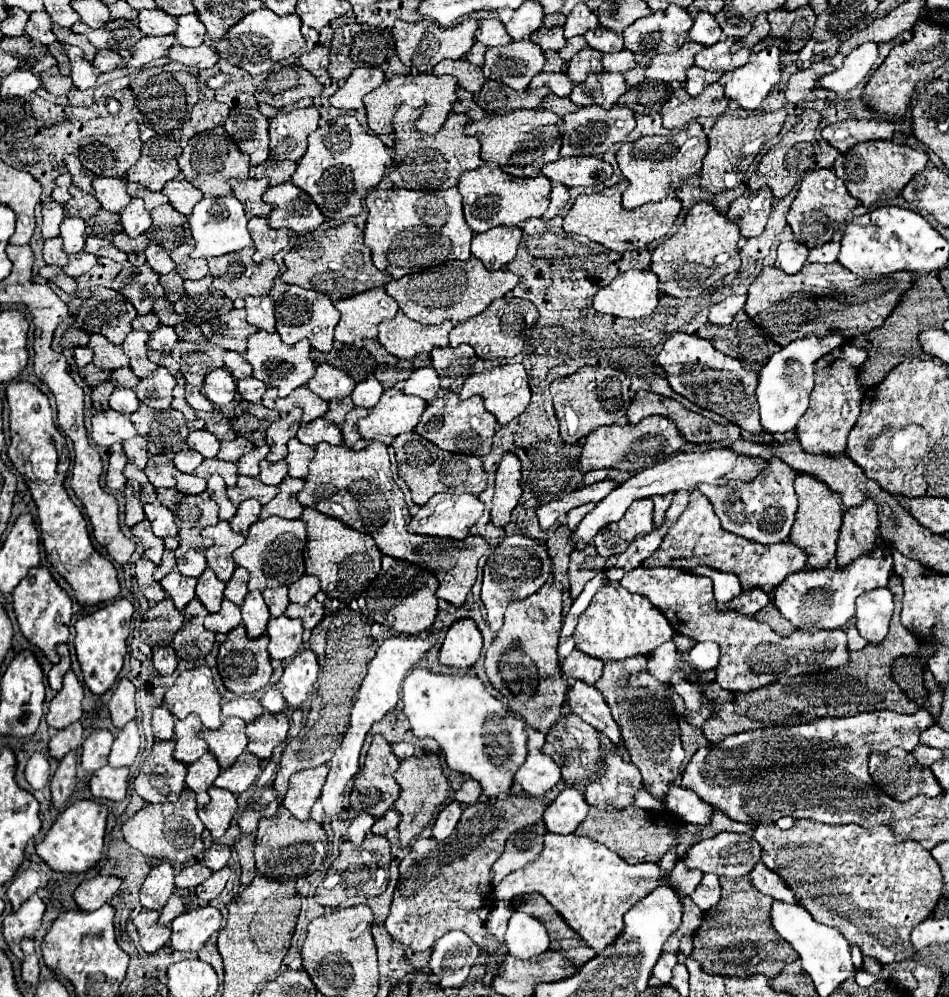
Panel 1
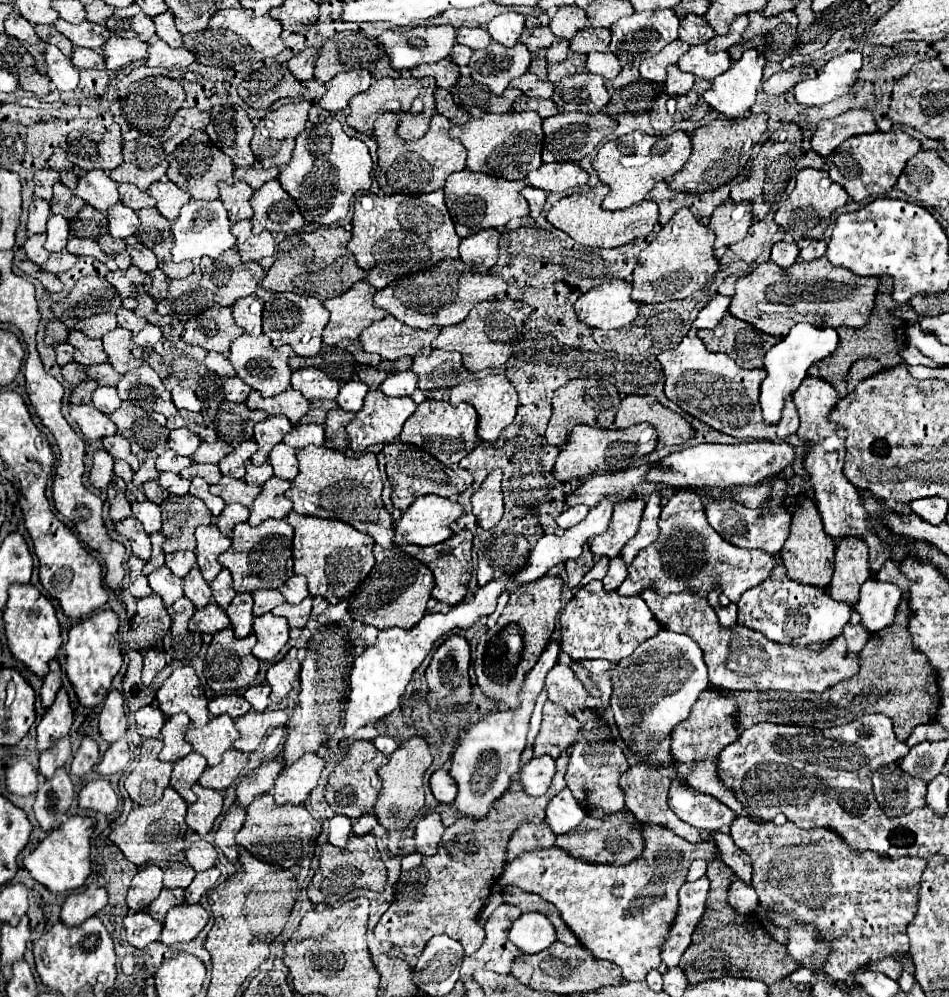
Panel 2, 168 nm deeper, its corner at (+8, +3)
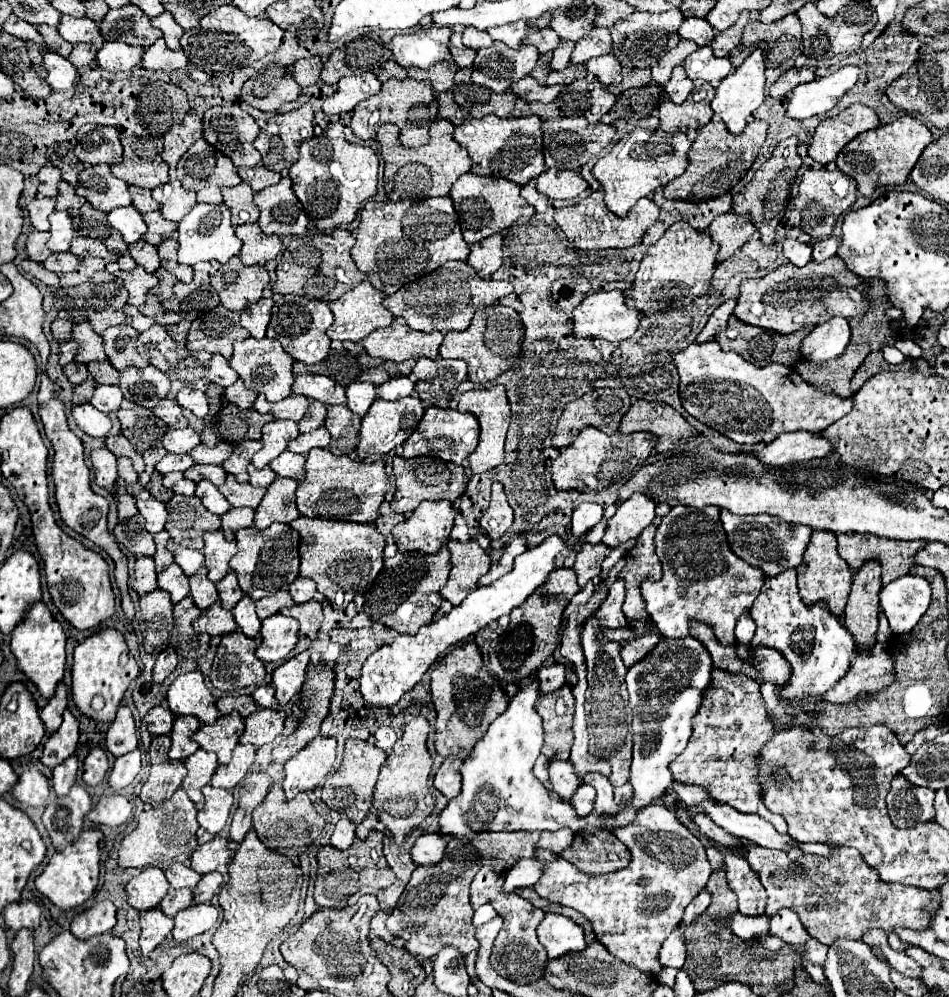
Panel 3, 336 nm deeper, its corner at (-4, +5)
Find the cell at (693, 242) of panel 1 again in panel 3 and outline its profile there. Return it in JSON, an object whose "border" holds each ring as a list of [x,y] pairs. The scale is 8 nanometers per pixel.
{"border":[[[686,219],[676,221],[658,241],[652,245],[636,273],[632,291],[628,291],[628,305],[634,305],[644,315],[652,315],[664,309],[676,309],[692,303],[696,297],[710,289],[716,269],[718,243],[704,231],[696,231]]]}

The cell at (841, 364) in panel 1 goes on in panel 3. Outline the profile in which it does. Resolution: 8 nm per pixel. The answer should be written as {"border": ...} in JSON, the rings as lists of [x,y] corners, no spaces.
{"border":[[[836,535],[838,537],[838,553],[850,565],[850,569],[858,569],[868,559],[878,559],[882,565],[882,585],[890,583],[896,577],[908,573],[914,565],[914,557],[920,549],[924,549],[924,541],[894,541],[882,539],[876,535]]]}

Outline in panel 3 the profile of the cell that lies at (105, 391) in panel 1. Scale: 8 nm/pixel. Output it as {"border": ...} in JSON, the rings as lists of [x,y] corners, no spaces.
{"border":[[[86,377],[80,385],[76,385],[74,387],[74,405],[82,405],[82,403],[88,403],[90,401],[90,397],[92,397],[92,393],[94,393],[94,389],[96,389],[96,383],[94,383],[94,379],[92,377]]]}

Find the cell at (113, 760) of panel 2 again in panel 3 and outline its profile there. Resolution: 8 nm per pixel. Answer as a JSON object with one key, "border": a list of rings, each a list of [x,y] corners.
{"border":[[[134,749],[122,757],[116,757],[114,761],[114,767],[110,771],[110,785],[120,791],[124,787],[128,787],[136,775],[140,773],[140,765],[142,765],[142,755],[140,755],[140,749]]]}

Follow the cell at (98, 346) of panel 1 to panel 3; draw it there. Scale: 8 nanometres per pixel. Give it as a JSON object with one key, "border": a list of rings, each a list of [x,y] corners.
{"border":[[[78,323],[74,327],[72,337],[78,343],[78,353],[76,353],[78,363],[92,363],[92,361],[106,361],[108,359],[104,353],[102,337],[96,335],[88,323]]]}

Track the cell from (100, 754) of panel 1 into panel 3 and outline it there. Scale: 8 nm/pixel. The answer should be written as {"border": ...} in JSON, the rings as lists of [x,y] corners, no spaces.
{"border":[[[94,747],[88,757],[84,759],[84,781],[86,785],[98,785],[108,771],[108,759],[104,749]]]}

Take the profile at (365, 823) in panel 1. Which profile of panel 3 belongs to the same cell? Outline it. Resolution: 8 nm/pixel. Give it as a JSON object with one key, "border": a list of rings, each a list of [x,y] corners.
{"border":[[[342,815],[340,821],[334,825],[330,845],[334,845],[336,849],[348,849],[354,841],[354,829],[356,829],[356,823],[352,823],[346,815]]]}

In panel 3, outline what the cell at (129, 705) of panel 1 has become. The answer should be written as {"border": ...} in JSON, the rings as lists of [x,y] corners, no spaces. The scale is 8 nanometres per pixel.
{"border":[[[120,705],[116,719],[112,721],[108,733],[106,733],[106,747],[114,757],[120,757],[138,745],[138,733],[136,723],[132,717],[132,711],[128,705]]]}

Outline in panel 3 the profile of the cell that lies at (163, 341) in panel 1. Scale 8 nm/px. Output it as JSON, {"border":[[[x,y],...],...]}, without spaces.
{"border":[[[152,325],[148,331],[140,333],[140,343],[160,343],[166,337],[168,337],[168,333],[162,325]]]}

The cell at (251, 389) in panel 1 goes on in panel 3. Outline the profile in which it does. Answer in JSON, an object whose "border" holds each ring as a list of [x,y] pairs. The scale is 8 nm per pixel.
{"border":[[[236,381],[234,385],[226,387],[224,395],[226,395],[226,399],[228,399],[230,403],[236,403],[240,409],[250,409],[250,407],[254,405],[256,397],[258,397],[258,395],[256,395],[256,391],[246,389],[242,381]]]}

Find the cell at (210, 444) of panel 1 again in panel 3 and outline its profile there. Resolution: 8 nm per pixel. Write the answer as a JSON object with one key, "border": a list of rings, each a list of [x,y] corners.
{"border":[[[190,427],[168,429],[162,439],[162,445],[170,453],[190,453],[196,445],[200,445],[200,435]]]}

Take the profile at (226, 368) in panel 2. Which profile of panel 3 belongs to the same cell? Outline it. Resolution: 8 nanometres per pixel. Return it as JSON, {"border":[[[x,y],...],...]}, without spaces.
{"border":[[[212,355],[210,359],[210,367],[208,367],[208,379],[212,383],[218,383],[222,387],[228,387],[232,383],[238,381],[238,375],[234,373],[234,369],[230,367],[228,359],[222,355]]]}

